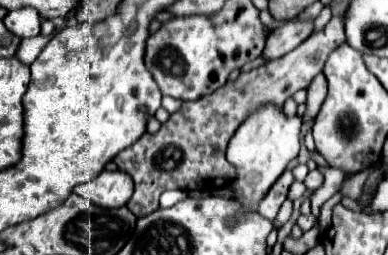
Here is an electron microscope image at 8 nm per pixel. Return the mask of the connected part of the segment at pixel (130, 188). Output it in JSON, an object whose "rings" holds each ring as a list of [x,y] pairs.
{"rings":[[[104,170],[94,180],[76,186],[74,192],[92,200],[102,208],[120,208],[130,200],[134,192],[134,182],[122,170],[116,172]]]}

